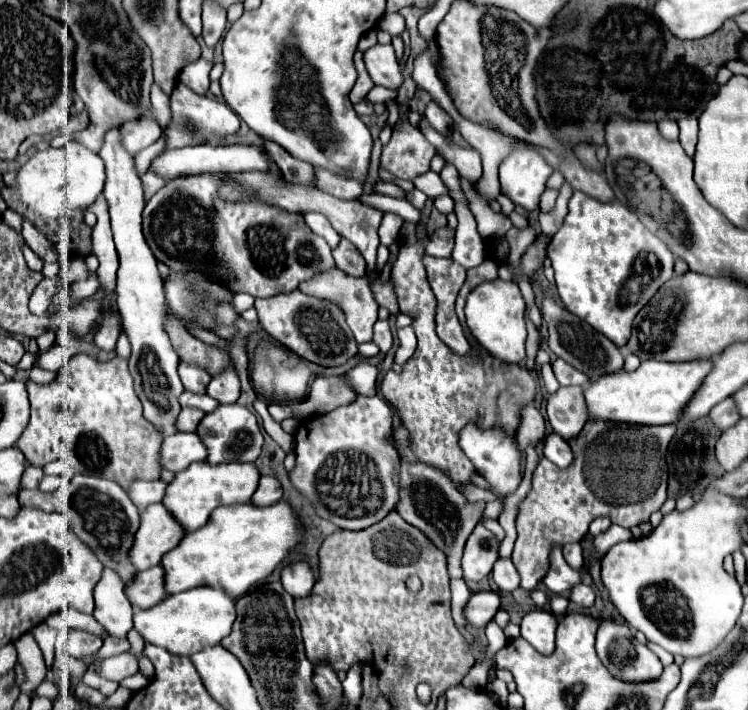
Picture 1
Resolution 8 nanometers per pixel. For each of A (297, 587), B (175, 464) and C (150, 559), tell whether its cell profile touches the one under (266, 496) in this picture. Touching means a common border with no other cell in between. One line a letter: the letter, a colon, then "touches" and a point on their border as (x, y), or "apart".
A: apart
B: apart
C: apart

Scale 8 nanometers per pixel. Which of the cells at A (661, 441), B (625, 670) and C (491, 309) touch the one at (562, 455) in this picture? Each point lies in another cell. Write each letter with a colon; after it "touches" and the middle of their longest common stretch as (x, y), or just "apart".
A: touches (556, 464)
B: apart
C: apart

